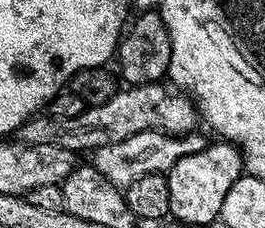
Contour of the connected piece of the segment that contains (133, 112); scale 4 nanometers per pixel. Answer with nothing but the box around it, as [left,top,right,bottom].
[18,83,198,154]

